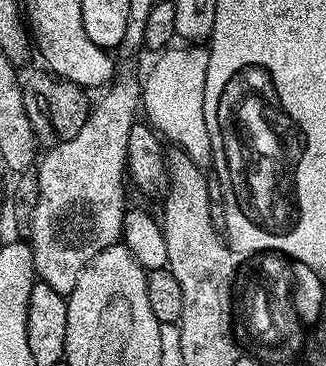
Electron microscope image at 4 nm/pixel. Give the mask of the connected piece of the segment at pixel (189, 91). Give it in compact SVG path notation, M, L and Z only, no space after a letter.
M168 47L156 56L159 58L156 59L151 74L142 82L141 109L142 112L147 112L152 130L158 131L168 142L171 140L170 144L185 155L189 155L189 159L193 159L193 163L197 163L200 167L207 167L213 161L209 127L205 123L205 75L209 71L209 52L203 47L175 48Z

